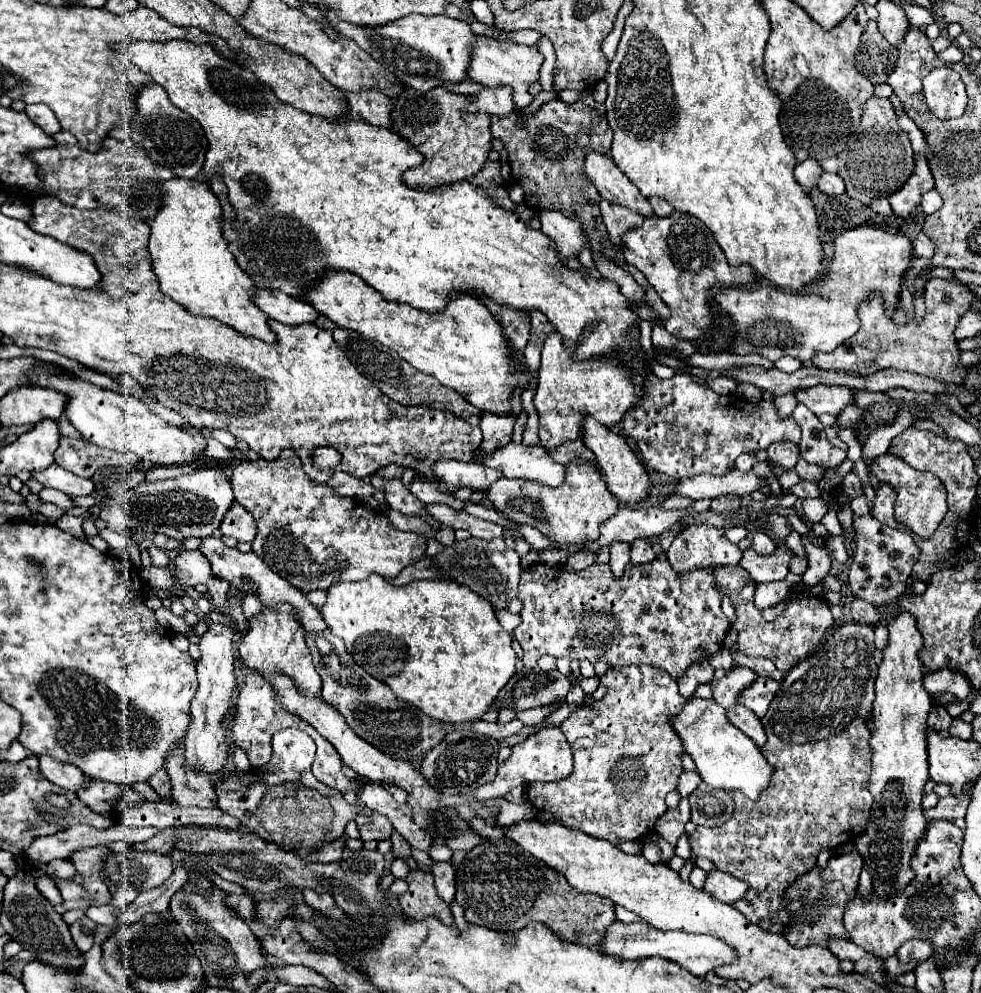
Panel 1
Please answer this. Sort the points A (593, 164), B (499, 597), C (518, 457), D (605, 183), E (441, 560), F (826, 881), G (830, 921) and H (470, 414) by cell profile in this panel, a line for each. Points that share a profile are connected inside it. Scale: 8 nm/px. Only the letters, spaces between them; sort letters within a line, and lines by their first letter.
A D
B E
C
F G
H

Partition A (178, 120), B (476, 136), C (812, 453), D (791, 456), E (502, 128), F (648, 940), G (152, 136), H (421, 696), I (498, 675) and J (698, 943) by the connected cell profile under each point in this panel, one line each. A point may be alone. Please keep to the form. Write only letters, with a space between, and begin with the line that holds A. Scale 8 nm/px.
A G
B
C
D
E
F J
H I

